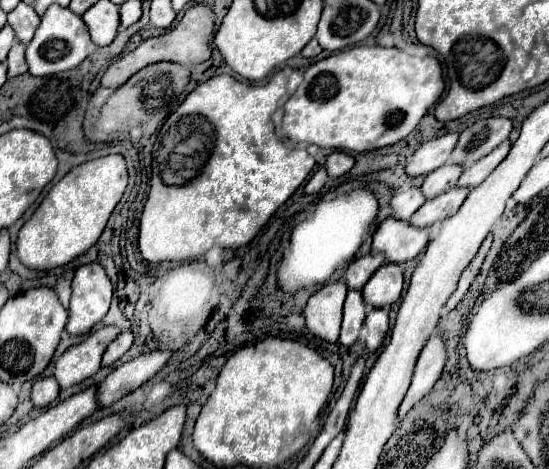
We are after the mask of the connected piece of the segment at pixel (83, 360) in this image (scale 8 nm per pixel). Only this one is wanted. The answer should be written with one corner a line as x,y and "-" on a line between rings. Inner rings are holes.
108,325
92,331
82,343
72,345
54,365
54,377
60,387
70,387
92,377
100,369
100,359
106,347
118,337
120,327

